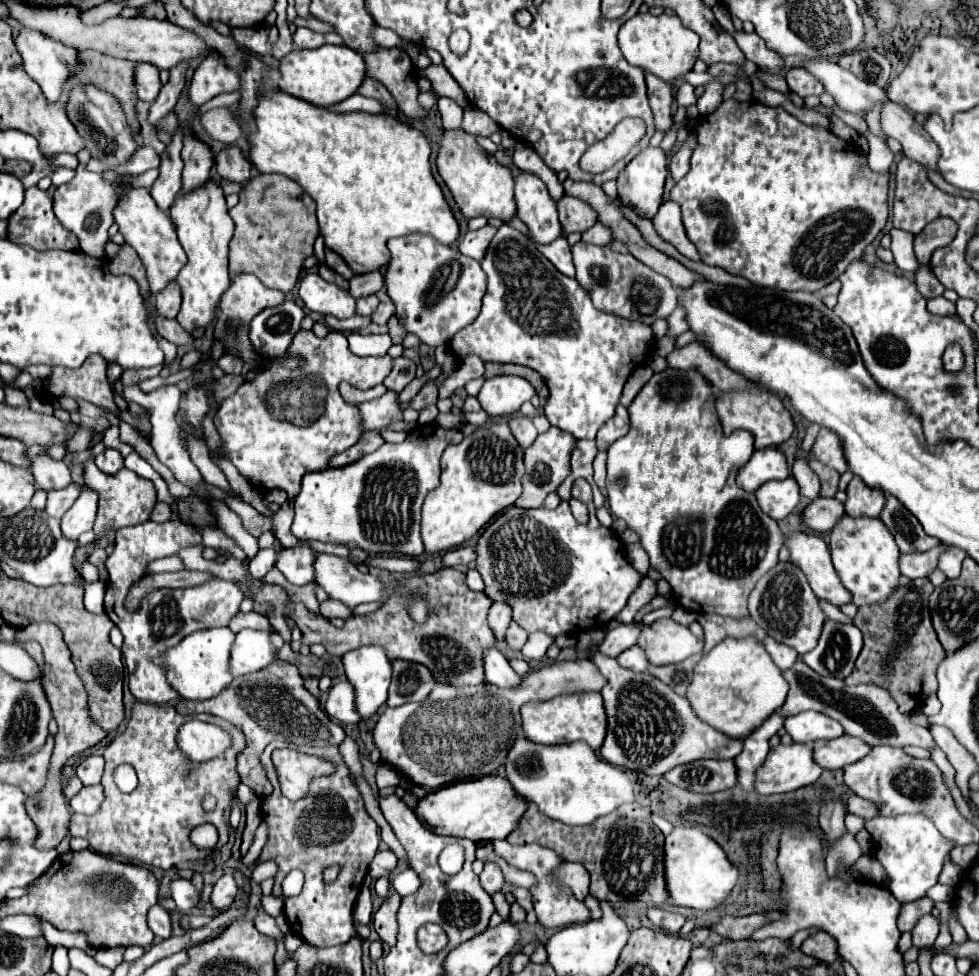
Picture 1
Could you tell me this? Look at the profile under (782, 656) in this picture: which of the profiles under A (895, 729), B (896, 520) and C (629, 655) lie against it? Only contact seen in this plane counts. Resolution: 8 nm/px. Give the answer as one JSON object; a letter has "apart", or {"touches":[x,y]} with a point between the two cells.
{"A":{"touches":[790,666]},"B":"apart","C":"apart"}

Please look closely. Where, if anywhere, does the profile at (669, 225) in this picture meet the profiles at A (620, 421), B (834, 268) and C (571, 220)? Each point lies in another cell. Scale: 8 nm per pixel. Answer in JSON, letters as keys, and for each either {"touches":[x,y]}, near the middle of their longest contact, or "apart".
{"A":"apart","B":{"touches":[684,229]},"C":"apart"}

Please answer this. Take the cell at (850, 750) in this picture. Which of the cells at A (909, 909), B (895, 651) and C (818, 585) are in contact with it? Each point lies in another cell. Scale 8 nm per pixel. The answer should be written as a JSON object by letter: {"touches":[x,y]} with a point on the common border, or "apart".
{"A":"apart","B":"apart","C":"apart"}

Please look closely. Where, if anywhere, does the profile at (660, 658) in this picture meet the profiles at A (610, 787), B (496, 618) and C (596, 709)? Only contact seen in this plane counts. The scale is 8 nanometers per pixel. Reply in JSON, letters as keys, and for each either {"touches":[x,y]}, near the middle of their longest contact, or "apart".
{"A":"apart","B":"apart","C":"apart"}

